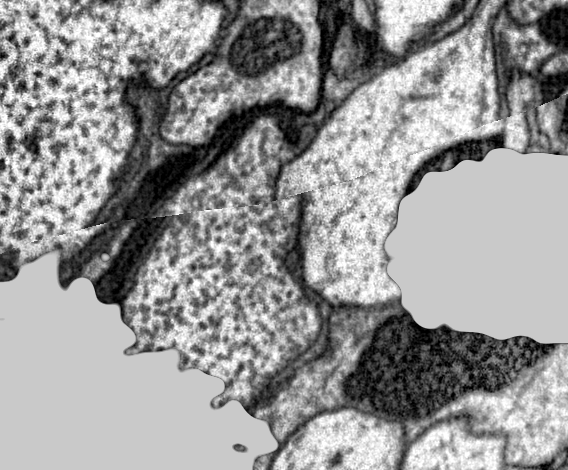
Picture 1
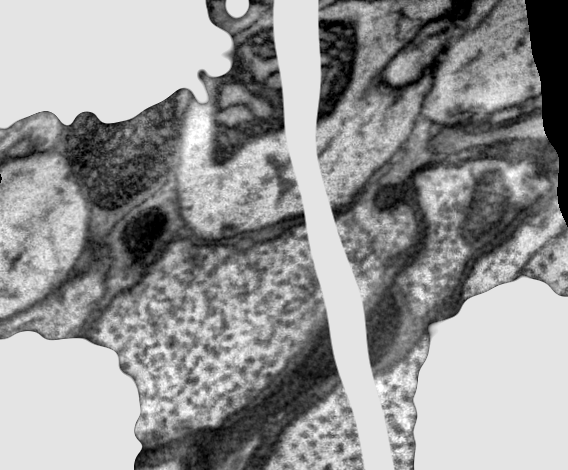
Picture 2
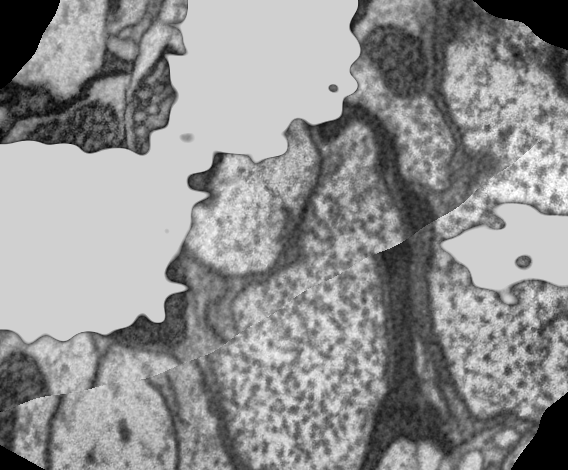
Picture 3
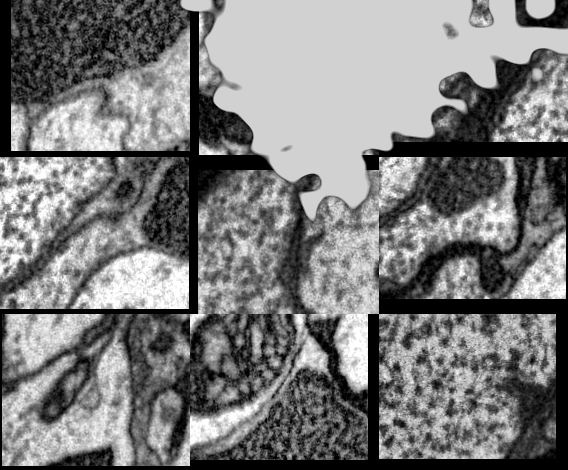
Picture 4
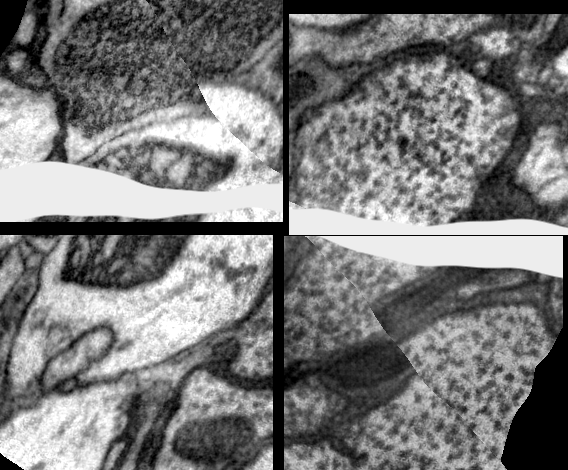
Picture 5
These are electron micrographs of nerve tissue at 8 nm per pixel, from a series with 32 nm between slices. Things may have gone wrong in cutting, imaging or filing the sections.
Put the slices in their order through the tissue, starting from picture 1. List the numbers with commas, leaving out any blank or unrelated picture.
1, 3, 4, 5, 2

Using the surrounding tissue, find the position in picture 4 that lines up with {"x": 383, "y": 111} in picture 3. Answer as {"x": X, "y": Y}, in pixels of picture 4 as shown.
{"x": 453, "y": 234}

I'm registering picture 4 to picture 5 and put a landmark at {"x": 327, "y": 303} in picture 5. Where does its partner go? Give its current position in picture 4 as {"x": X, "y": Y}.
{"x": 245, "y": 231}

